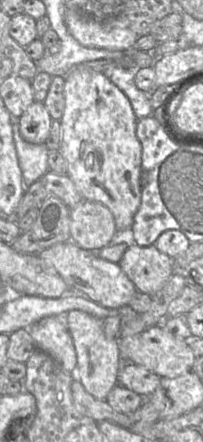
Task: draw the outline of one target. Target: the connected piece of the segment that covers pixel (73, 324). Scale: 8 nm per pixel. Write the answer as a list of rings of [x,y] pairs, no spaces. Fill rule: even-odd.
[[[80,310],[65,313],[68,330],[72,336],[77,356],[76,377],[93,397],[104,400],[118,384],[123,365],[118,338],[108,338],[103,330],[103,319]]]

